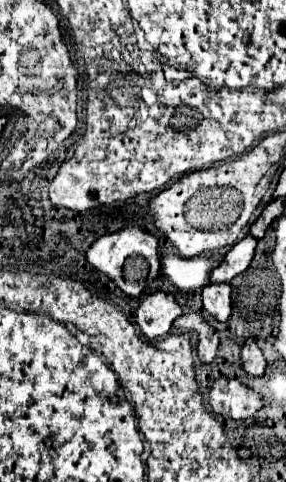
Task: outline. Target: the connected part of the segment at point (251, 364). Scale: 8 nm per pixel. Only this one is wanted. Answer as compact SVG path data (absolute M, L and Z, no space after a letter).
M248 338L242 348L242 368L250 376L262 376L266 370L266 358L262 350L256 346L256 338Z

